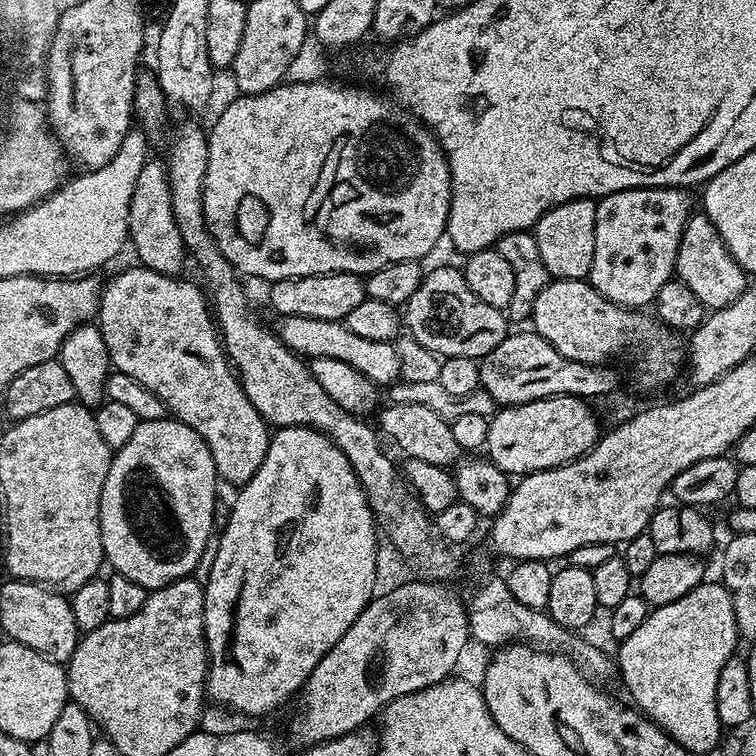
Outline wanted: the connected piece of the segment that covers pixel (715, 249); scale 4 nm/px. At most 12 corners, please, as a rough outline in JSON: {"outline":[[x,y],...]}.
{"outline":[[703,214],[689,215],[674,276],[708,310],[750,284]]}

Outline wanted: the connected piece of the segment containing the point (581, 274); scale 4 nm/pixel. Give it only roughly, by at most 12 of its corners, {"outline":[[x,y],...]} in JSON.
{"outline":[[567,200],[534,235],[549,277],[587,280],[597,201]]}

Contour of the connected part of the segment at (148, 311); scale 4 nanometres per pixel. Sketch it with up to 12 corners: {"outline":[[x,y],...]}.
{"outline":[[143,266],[100,294],[111,367],[254,478],[270,425],[199,283]]}

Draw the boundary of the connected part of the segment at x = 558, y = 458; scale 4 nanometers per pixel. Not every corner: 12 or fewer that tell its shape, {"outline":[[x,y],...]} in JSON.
{"outline":[[587,399],[499,409],[487,459],[512,478],[568,464],[602,435]]}

